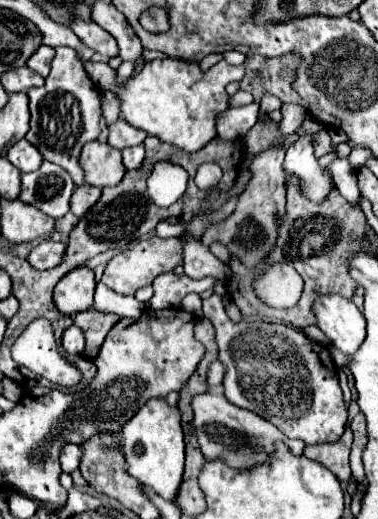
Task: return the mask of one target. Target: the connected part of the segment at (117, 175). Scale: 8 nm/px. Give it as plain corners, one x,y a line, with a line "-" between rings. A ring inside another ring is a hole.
98,140
84,144
80,152
80,166
84,170
86,184
98,188
114,186
126,174
120,150
112,148
108,142

